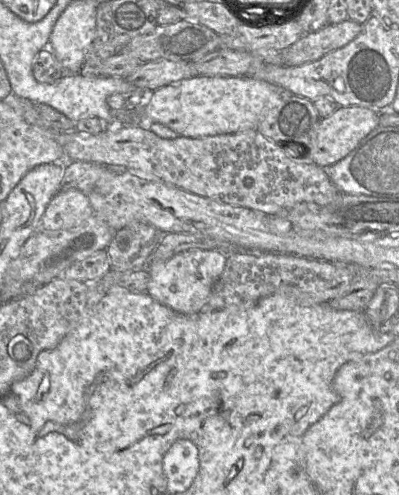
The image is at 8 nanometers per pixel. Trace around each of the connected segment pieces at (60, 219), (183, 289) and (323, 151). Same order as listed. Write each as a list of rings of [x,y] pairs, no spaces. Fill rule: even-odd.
[[[77,189],[59,191],[47,205],[39,230],[63,231],[78,228],[93,214],[87,194]]]
[[[189,250],[166,261],[151,262],[147,266],[150,280],[147,293],[159,303],[184,315],[200,313],[206,306],[214,283],[222,274],[228,255],[218,250]]]
[[[361,106],[339,107],[332,115],[321,119],[312,133],[312,161],[314,164],[327,168],[347,156],[360,141],[379,125],[380,112]]]

